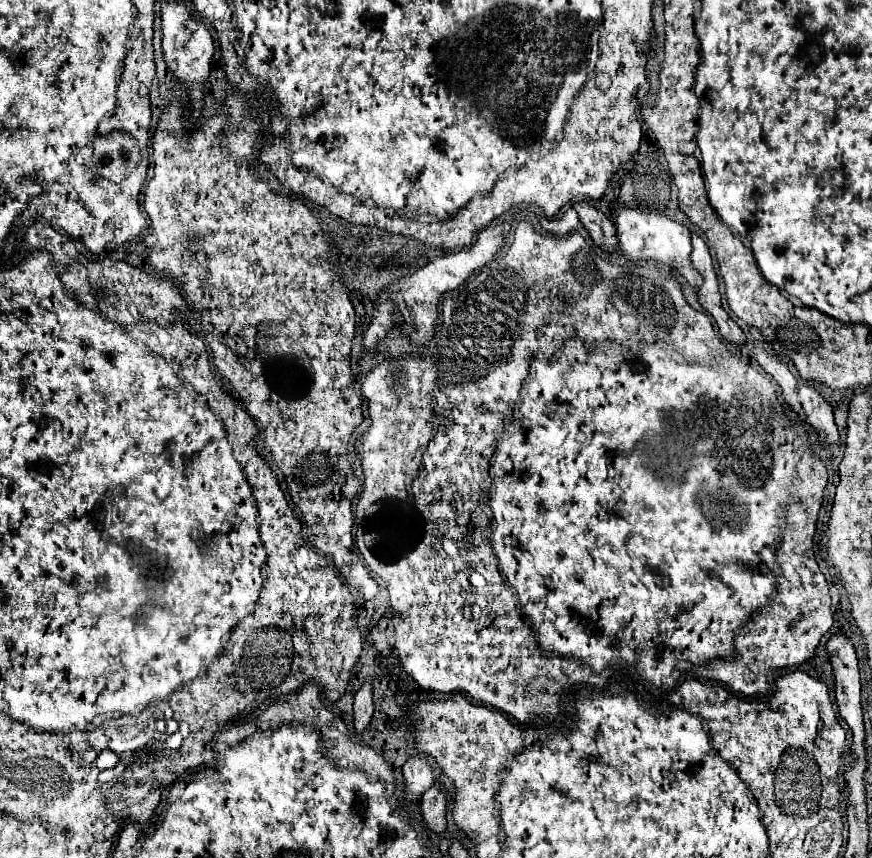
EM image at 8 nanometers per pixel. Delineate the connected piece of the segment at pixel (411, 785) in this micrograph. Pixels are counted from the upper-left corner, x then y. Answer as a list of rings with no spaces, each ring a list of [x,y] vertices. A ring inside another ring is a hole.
[[[412,755],[402,767],[404,771],[404,783],[406,783],[406,799],[414,801],[420,799],[420,795],[434,785],[434,773],[432,765],[426,755]]]

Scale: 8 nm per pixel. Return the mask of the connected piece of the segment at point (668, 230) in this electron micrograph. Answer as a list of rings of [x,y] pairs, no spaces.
[[[620,209],[618,217],[616,217],[616,231],[618,231],[618,243],[624,255],[628,255],[632,261],[638,259],[654,259],[654,261],[662,261],[668,263],[670,267],[678,269],[680,275],[684,275],[690,283],[690,287],[698,289],[702,285],[702,277],[698,275],[698,271],[694,271],[692,263],[690,263],[690,231],[682,225],[676,223],[674,219],[662,215],[662,213],[644,213],[642,209]]]

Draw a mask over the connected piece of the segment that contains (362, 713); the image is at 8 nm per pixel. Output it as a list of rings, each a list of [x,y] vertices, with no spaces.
[[[364,683],[356,697],[354,697],[354,729],[360,733],[362,729],[368,727],[370,719],[372,719],[372,713],[374,713],[374,701],[372,701],[372,683]]]

